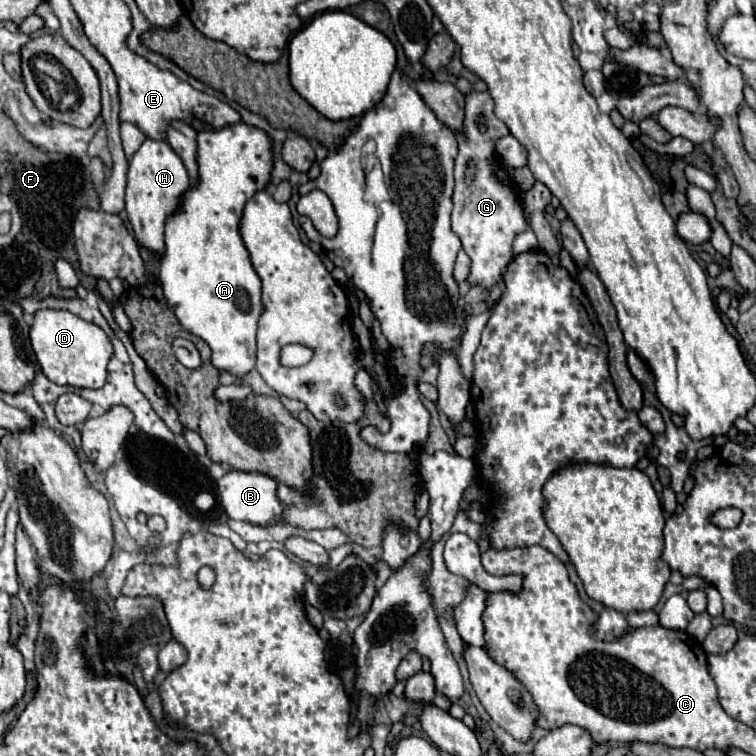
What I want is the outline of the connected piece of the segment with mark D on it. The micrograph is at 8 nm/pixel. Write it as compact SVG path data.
M38 310L30 328L30 340L42 372L52 382L70 384L74 388L102 388L106 384L106 366L114 350L106 332L96 324L66 310Z

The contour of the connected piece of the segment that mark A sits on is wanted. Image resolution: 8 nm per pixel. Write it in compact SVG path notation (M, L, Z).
M234 124L234 126L228 126L220 132L198 132L198 166L200 166L200 182L198 186L190 188L182 200L182 206L176 214L172 214L166 222L166 252L162 256L162 262L160 262L160 282L162 282L162 290L164 290L164 298L166 298L166 304L174 310L178 322L182 324L182 328L198 338L202 338L210 350L212 350L212 356L210 356L210 362L220 370L220 372L230 372L234 376L244 376L248 374L254 366L256 366L256 330L258 330L258 318L262 316L262 300L260 300L260 278L258 274L254 272L252 264L250 264L250 256L248 256L248 250L240 238L240 230L238 230L238 224L240 224L240 216L242 216L242 210L244 210L244 204L258 192L258 190L264 190L268 180L270 180L270 170L272 170L272 142L268 138L266 132L258 130L258 128L252 128L248 124Z

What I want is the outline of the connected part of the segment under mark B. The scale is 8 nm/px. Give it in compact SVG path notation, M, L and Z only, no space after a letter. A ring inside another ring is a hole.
M230 470L226 472L220 482L218 482L218 494L220 494L220 504L226 510L226 514L234 520L248 520L250 524L272 524L278 522L282 504L278 502L276 496L276 480L272 480L266 474L254 474L254 472L240 472L240 470Z

